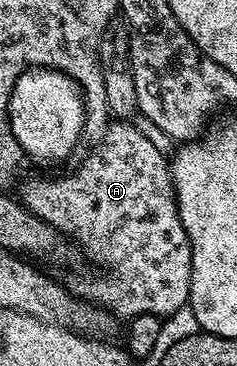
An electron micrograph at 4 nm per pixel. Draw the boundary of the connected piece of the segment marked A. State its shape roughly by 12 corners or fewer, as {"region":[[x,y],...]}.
{"region":[[110,121],[19,201],[105,269],[72,283],[118,320],[186,309],[170,159]]}

